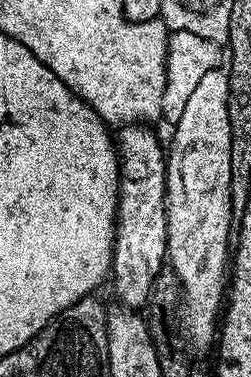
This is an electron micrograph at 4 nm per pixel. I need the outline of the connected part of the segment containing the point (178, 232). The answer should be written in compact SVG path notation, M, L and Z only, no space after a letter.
M214 69L203 73L199 85L195 85L183 113L172 128L173 144L167 147L165 164L165 216L169 249L168 266L179 277L181 297L177 319L181 322L181 335L197 351L205 351L219 339L219 320L227 299L227 268L231 252L227 247L227 233L231 229L231 121L227 121L227 97L229 76L224 70Z

